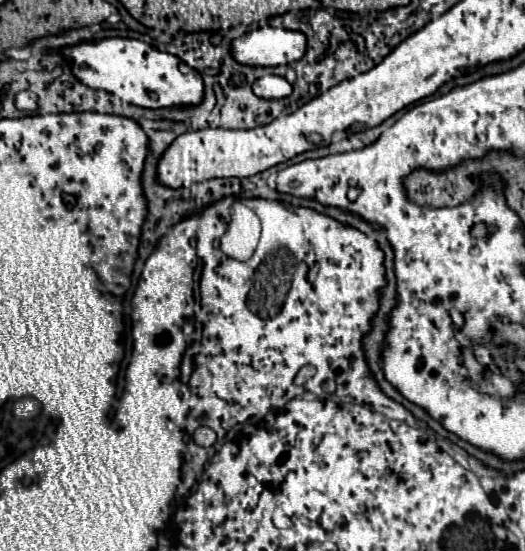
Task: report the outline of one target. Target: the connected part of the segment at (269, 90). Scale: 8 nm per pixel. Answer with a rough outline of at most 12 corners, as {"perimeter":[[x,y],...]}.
{"perimeter":[[264,75],[252,85],[254,95],[282,99],[292,85],[278,75]]}

